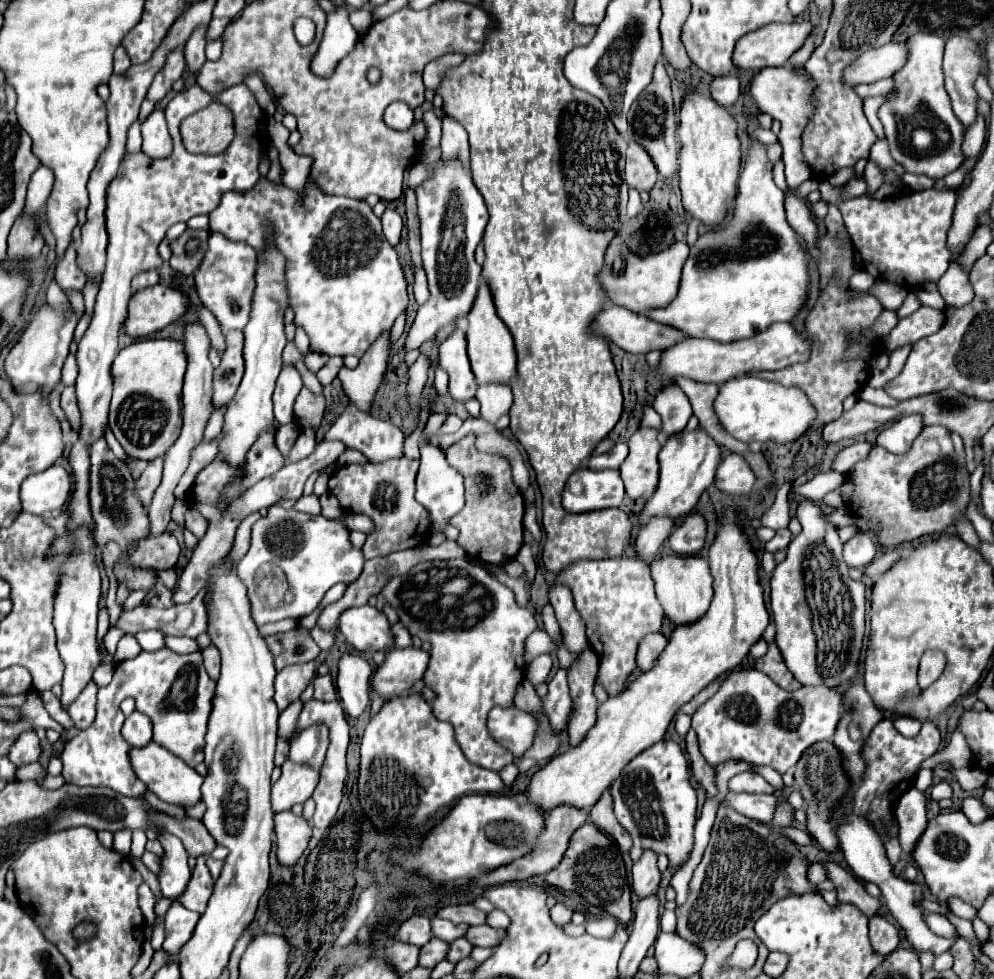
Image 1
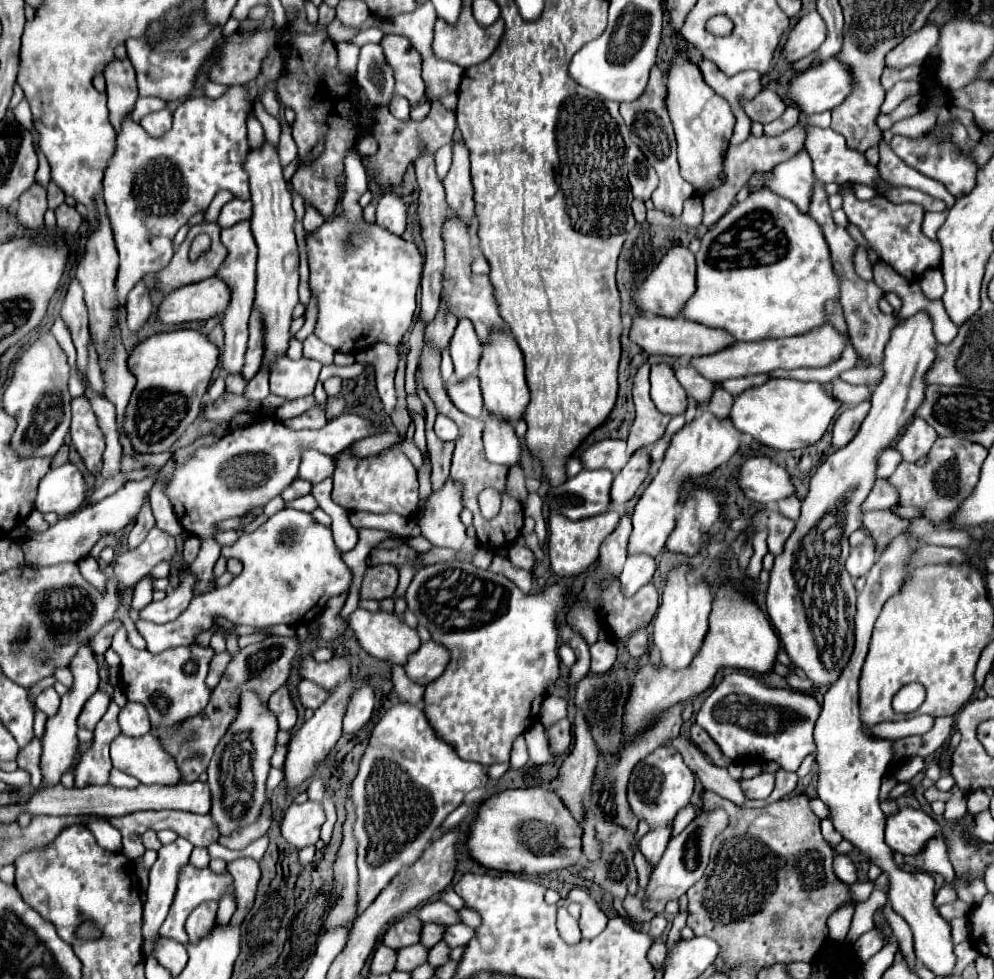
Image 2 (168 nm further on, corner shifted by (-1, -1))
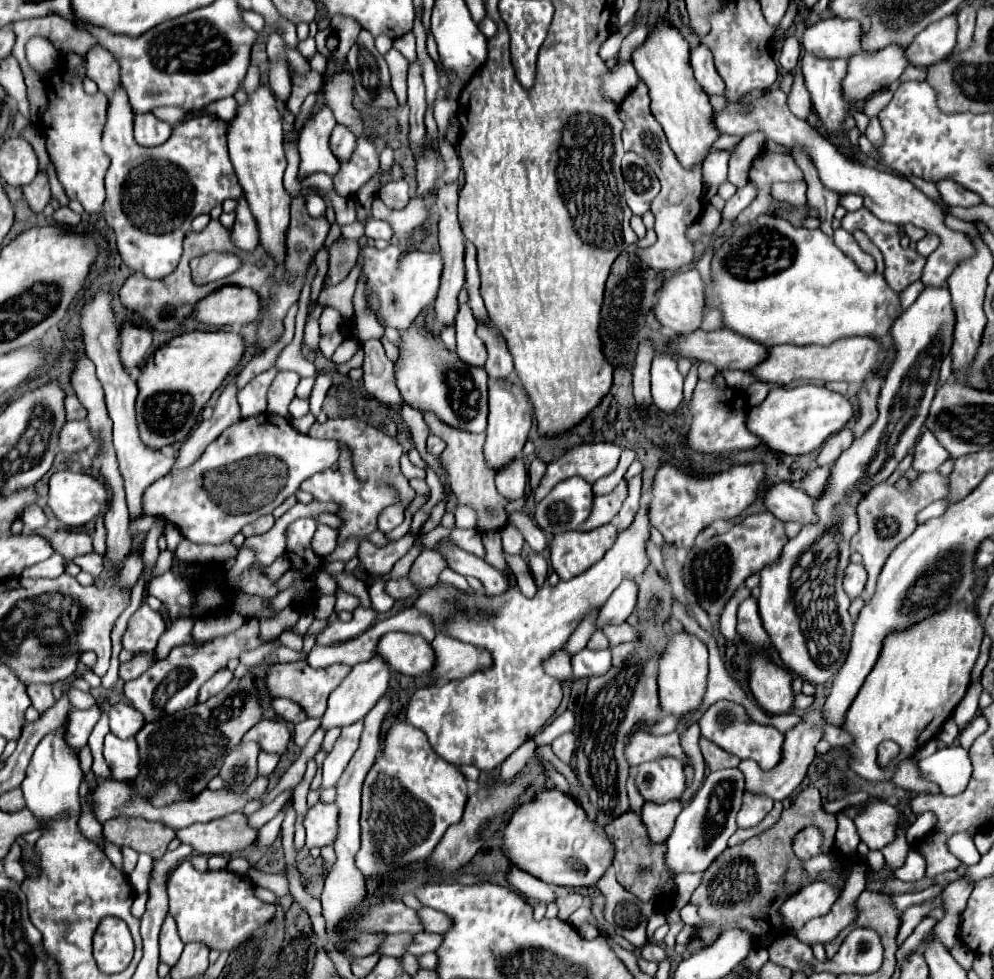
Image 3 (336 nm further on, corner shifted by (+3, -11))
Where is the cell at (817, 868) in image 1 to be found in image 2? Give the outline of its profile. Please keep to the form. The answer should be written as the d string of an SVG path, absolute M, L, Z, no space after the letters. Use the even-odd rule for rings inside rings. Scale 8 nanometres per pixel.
M837 854L833 860L833 870L837 874L837 878L841 878L847 884L855 884L857 882L857 868L853 864L853 860L849 856Z

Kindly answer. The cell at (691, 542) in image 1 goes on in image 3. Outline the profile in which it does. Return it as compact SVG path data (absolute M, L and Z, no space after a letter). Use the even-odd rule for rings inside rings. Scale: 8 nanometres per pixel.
M663 464L655 476L653 500L649 506L651 524L675 548L693 548L701 530L717 520L733 520L763 492L763 464L739 464L713 476L693 476Z

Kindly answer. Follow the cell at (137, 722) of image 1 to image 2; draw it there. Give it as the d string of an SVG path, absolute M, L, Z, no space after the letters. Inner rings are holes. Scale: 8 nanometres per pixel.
M127 702L119 712L119 726L125 736L139 736L151 730L147 710L139 702Z

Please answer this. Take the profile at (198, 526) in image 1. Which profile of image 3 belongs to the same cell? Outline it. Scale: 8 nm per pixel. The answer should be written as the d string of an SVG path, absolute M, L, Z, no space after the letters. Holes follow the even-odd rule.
M268 514L258 518L253 523L254 524L249 524L247 530L245 530L247 536L257 536L268 532L273 527L275 518L272 514Z

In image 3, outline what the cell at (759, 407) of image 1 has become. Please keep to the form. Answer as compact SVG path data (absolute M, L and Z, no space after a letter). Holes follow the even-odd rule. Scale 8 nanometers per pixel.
M805 384L797 388L771 390L759 406L747 410L745 426L749 426L749 432L759 436L761 442L769 446L769 450L789 456L801 456L817 450L831 434L839 432L853 414L855 406L851 406L847 396L841 396L827 388Z

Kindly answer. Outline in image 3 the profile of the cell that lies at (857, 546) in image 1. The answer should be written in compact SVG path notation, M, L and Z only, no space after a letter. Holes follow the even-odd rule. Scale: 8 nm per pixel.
M849 564L845 570L845 580L843 580L843 588L851 598L861 596L861 592L865 590L865 582L867 582L867 572L863 564Z

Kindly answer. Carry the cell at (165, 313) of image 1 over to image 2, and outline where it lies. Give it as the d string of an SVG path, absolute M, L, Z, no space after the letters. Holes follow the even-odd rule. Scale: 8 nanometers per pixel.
M213 276L197 284L173 290L159 306L163 324L183 324L191 320L207 320L221 316L231 302L229 286Z

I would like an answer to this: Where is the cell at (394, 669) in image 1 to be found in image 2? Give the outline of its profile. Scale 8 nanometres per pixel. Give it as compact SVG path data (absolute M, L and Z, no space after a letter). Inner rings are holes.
M429 640L415 654L409 656L405 670L413 682L425 686L445 672L445 666L449 664L449 660L451 660L449 650L443 644Z

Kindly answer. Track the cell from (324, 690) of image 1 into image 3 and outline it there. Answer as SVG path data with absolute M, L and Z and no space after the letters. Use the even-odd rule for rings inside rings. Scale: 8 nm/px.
M275 698L273 700L273 710L277 712L277 716L281 716L283 720L289 720L293 724L299 724L303 720L307 720L305 710L293 702L293 700L285 700L285 698Z

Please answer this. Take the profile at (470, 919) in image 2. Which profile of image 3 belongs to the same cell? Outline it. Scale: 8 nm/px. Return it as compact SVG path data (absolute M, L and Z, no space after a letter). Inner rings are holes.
M421 908L417 914L421 916L421 924L425 926L427 932L445 934L453 926L453 920L449 916L445 916L439 910L433 910L433 908Z

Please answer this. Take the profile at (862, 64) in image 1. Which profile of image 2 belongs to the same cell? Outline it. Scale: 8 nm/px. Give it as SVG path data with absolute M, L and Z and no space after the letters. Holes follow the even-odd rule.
M929 22L925 24L919 32L911 34L909 38L905 38L899 46L895 46L889 52L887 58L887 68L893 66L913 66L913 64L923 64L923 60L933 52L933 48L937 46L941 38L941 26Z

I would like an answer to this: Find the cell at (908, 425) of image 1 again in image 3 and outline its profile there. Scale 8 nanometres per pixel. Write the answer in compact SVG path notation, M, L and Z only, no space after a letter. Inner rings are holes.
M925 430L915 448L913 448L913 464L911 468L917 472L933 472L939 468L939 464L943 464L949 458L947 450L937 442L937 438Z

